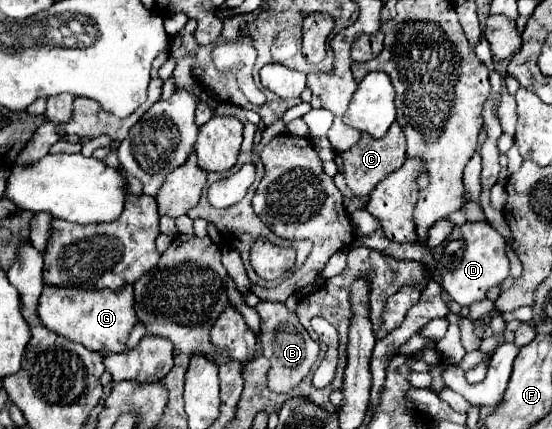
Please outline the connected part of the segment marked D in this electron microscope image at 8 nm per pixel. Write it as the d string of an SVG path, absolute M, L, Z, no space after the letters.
M482 221L458 225L442 245L432 249L432 255L444 291L462 307L486 299L486 291L494 285L502 285L510 269L504 237L492 225Z

